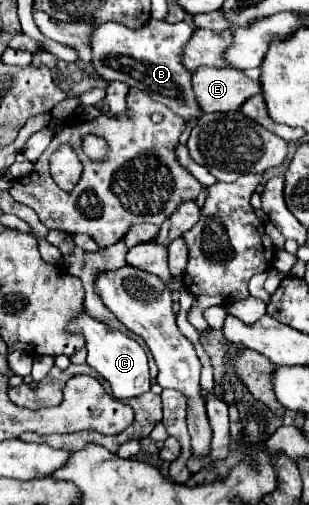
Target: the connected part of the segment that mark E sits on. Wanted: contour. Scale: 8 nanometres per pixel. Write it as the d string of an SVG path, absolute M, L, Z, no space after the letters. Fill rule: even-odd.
M199 67L193 71L193 91L205 113L239 111L245 99L261 93L261 83L231 67Z

